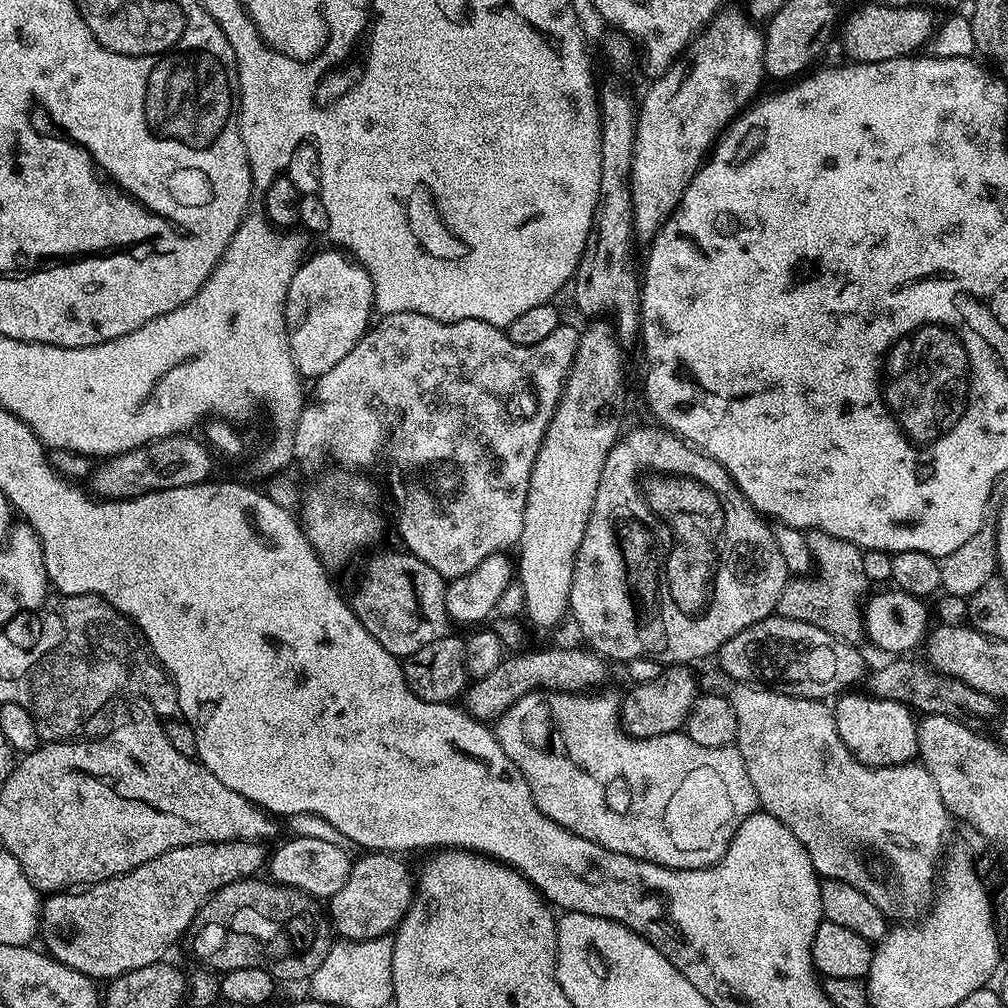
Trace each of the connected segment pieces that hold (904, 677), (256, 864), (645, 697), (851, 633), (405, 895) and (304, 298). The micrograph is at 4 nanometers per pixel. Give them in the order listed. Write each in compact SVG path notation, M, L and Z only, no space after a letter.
M892 658L888 660L889 664L882 665L868 680L869 686L872 687L869 688L871 695L883 700L897 700L899 704L907 704L909 708L924 716L949 716L959 720L963 714L965 717L973 716L976 720L997 719L998 702L990 694L982 694L974 690L974 686L968 686L966 682L950 674L939 672L923 659L908 659L912 658Z
M255 840L234 842L210 842L209 844L187 844L158 858L150 858L142 866L121 876L103 880L97 884L81 887L79 890L53 892L41 903L39 939L48 955L58 962L86 974L97 982L111 982L128 971L163 961L171 950L172 943L192 927L192 919L200 913L209 896L239 880L255 877L265 867L265 845Z
M668 666L654 678L654 682L632 684L624 701L618 704L618 721L625 733L633 740L658 738L658 734L679 732L687 725L688 715L698 695L693 669L688 666Z
M809 531L807 538L818 572L820 568L820 580L812 580L813 578L789 579L788 585L784 587L782 598L776 603L776 612L786 618L794 618L798 622L810 622L814 626L826 630L826 634L834 634L834 638L847 644L859 645L861 643L859 640L863 641L866 633L860 602L858 604L857 598L863 594L864 588L869 587L866 573L862 571L862 550L856 544L846 542L842 538L834 538L834 534L825 532Z
M368 852L364 857L357 857L352 864L351 872L347 876L346 882L343 883L342 889L338 894L329 899L330 919L333 931L345 941L368 940L376 937L389 935L399 927L401 920L408 913L414 899L414 872L403 864L400 859L393 853L373 853Z
M335 251L309 255L288 287L286 316L292 322L300 320L291 325L290 336L293 353L298 354L298 371L304 378L321 376L338 366L374 320L376 299L370 274L351 255Z

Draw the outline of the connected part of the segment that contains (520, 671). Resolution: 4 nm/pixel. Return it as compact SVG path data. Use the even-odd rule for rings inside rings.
M579 647L544 648L541 652L526 652L522 656L505 655L498 670L486 674L486 678L472 680L469 683L462 696L463 707L474 719L492 722L510 706L514 706L514 702L518 702L531 692L588 694L593 690L603 689L600 687L608 680L607 666L609 667L605 657L597 656L587 647Z

